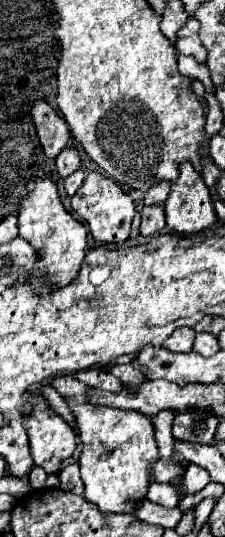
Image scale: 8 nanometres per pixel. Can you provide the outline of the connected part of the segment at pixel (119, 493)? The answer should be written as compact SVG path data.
M69 374L55 376L51 386L67 400L77 416L79 440L83 444L83 454L79 458L81 478L85 482L83 498L93 502L103 514L135 514L137 506L147 498L149 486L155 482L153 466L159 460L151 418L143 418L143 414L135 414L135 410L117 410L83 402L87 386Z

